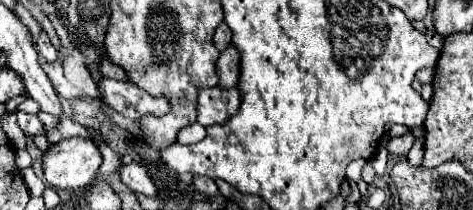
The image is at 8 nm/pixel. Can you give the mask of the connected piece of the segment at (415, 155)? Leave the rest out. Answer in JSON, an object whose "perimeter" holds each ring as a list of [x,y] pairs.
{"perimeter":[[[423,136],[413,142],[407,158],[409,158],[409,162],[411,162],[413,166],[419,166],[419,164],[421,164],[421,160],[423,160]]]}

